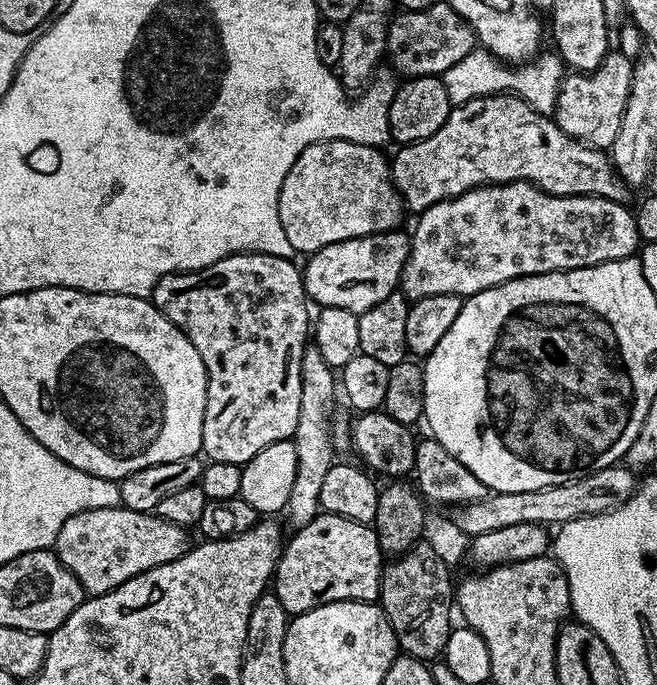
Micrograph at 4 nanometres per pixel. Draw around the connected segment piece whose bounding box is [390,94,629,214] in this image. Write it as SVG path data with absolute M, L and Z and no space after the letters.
M516 94L479 96L465 104L457 104L446 122L430 138L395 149L396 157L390 160L392 180L400 191L400 199L409 213L425 212L443 200L466 194L485 184L509 184L515 180L526 180L552 196L601 196L607 200L627 201L629 189L616 175L609 153L599 148L589 148L581 140L567 136L551 115L537 112L527 100Z

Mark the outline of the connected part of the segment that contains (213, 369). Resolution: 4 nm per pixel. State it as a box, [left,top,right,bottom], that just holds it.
[152,252,310,466]

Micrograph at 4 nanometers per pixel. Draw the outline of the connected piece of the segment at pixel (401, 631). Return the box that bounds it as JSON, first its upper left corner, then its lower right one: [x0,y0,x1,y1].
[378,542,454,661]

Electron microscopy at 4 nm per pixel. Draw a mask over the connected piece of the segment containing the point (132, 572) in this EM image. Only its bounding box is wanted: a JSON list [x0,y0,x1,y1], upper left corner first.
[54,506,190,596]

